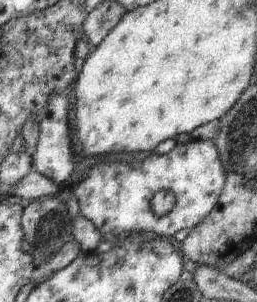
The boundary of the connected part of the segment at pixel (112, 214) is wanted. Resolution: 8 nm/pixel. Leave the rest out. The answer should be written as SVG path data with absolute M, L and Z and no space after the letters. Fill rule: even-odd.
M191 139L177 143L166 154L149 153L144 160L135 162L101 162L91 168L89 175L79 182L74 194L78 200L81 215L93 222L104 238L119 238L131 234L179 238L195 228L215 208L224 187L226 176L220 161L218 148L211 141ZM159 190L170 190L176 198L173 210L164 217L158 217L151 210L151 197Z

